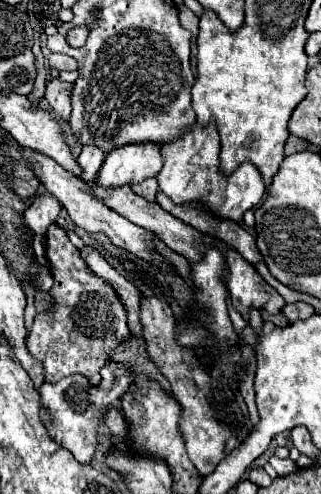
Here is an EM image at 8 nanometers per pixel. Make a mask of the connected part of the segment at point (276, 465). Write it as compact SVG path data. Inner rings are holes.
M273 455L270 457L268 462L276 470L279 476L288 475L290 473L295 472L298 469L296 463L290 460L289 458L280 459Z

